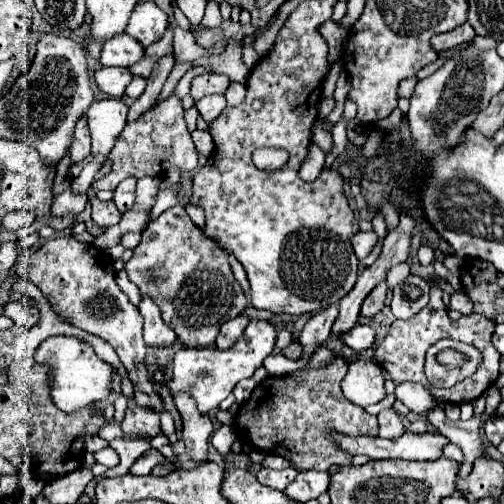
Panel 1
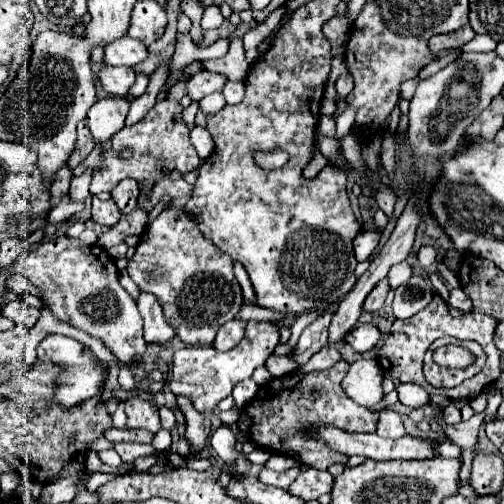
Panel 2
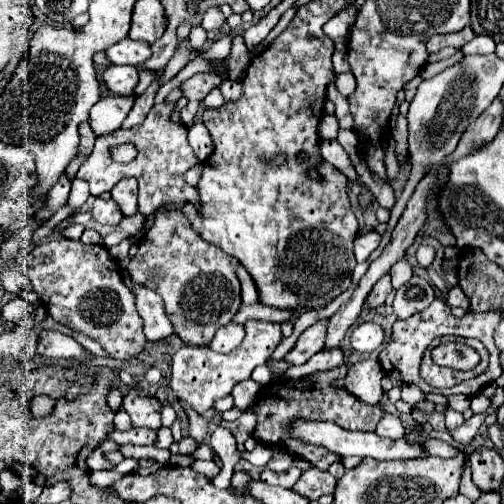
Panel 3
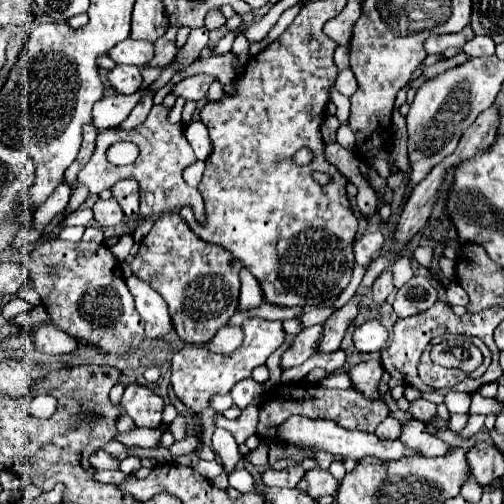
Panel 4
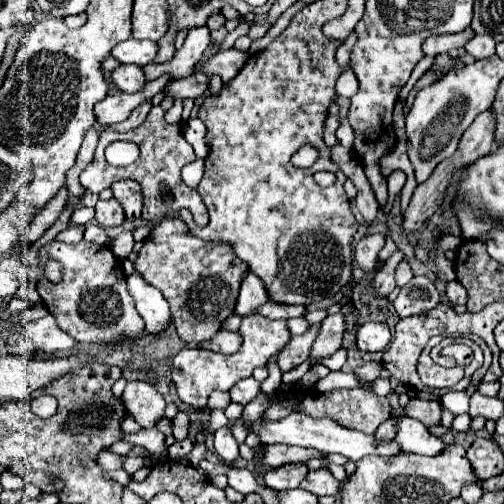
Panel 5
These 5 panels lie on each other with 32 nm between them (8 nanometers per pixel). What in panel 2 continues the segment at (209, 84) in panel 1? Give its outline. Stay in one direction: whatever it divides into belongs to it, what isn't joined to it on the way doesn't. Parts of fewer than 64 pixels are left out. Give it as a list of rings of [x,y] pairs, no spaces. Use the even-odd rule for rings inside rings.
[[[206,70],[198,72],[188,80],[188,86],[186,86],[188,96],[190,96],[190,100],[200,102],[206,94],[216,92],[216,90],[220,92],[224,82],[226,82],[226,76],[222,76],[222,74],[214,74],[214,72],[206,72]]]

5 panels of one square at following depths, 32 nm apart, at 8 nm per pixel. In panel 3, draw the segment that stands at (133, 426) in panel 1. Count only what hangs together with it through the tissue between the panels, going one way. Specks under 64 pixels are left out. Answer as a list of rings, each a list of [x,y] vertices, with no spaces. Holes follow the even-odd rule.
[[[128,388],[122,408],[132,418],[132,426],[146,426],[158,430],[160,424],[160,410],[162,402],[156,396],[148,396],[142,388]]]

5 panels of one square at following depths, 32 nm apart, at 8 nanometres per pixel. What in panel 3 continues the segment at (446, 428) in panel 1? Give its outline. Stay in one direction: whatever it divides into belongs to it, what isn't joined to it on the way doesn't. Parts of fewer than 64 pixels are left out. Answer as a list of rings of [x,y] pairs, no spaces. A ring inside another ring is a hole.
[[[474,414],[472,418],[468,418],[460,428],[456,428],[456,430],[452,430],[452,436],[460,442],[460,444],[468,444],[474,436],[476,436],[476,432],[480,430],[480,426],[484,424],[484,414]],[[465,455],[465,460],[466,460],[465,469],[464,472],[462,473],[462,480],[460,483],[459,493],[467,496],[473,502],[475,502],[481,496],[481,492],[472,481],[470,471],[471,467],[468,455]]]

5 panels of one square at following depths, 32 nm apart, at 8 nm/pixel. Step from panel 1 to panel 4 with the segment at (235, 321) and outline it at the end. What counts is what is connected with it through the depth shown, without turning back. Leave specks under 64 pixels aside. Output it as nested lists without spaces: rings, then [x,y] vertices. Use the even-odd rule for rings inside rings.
[[[226,325],[219,329],[214,338],[204,346],[212,352],[229,355],[238,350],[240,344],[242,344],[242,330]],[[216,342],[220,342],[220,344],[216,344]]]

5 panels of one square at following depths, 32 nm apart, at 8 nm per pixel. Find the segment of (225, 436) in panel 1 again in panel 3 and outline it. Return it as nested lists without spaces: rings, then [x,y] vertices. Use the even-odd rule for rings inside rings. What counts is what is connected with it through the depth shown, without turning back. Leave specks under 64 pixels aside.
[[[218,426],[212,434],[210,446],[222,462],[222,472],[212,482],[218,488],[230,488],[230,476],[234,474],[234,466],[242,458],[242,454],[236,448],[236,440],[234,440],[234,436],[229,430]]]

